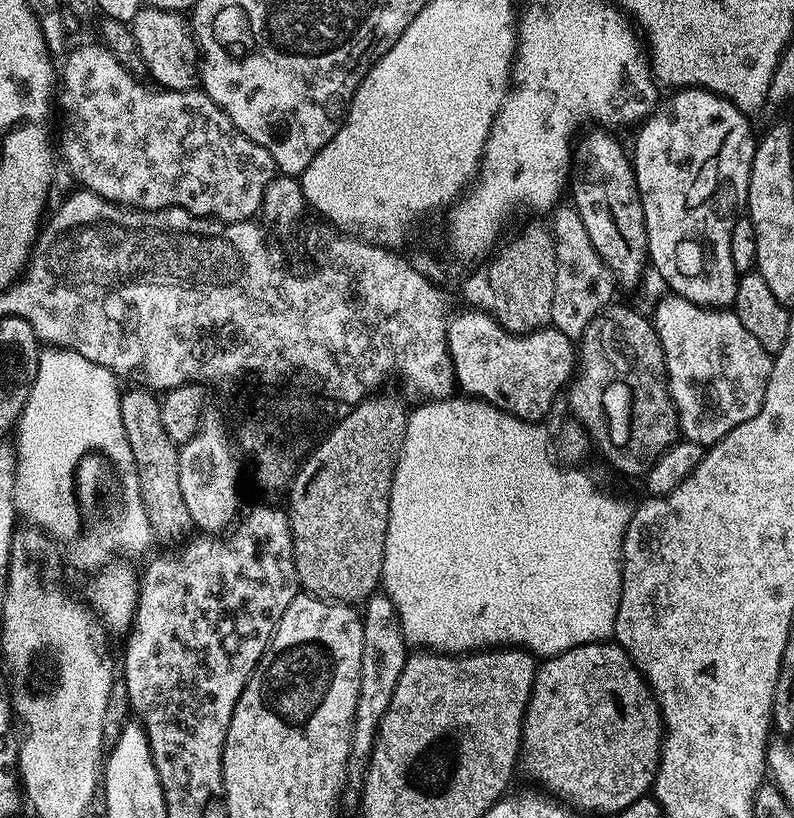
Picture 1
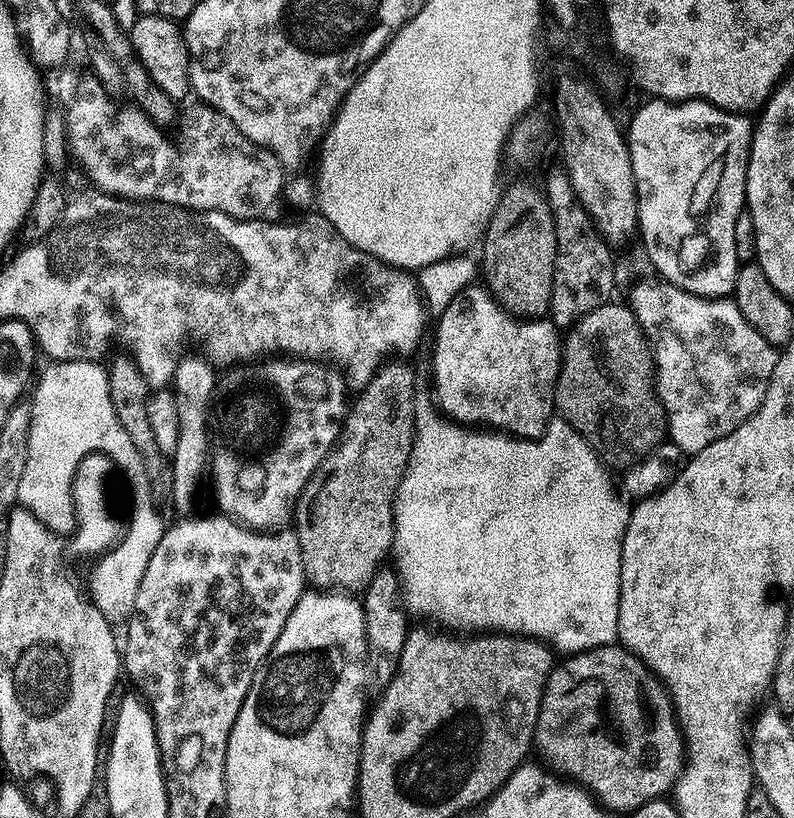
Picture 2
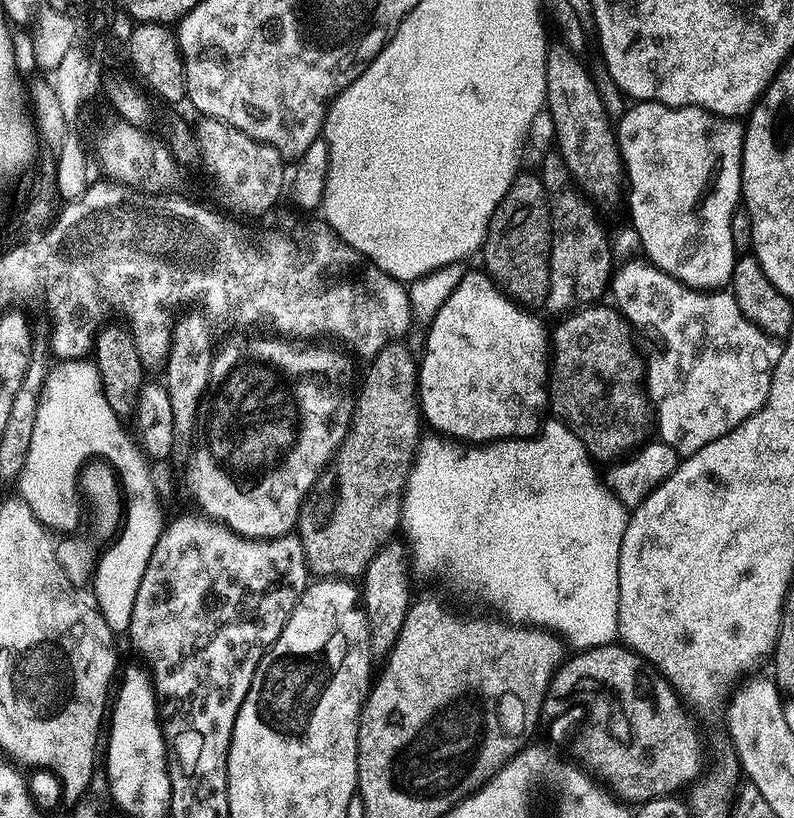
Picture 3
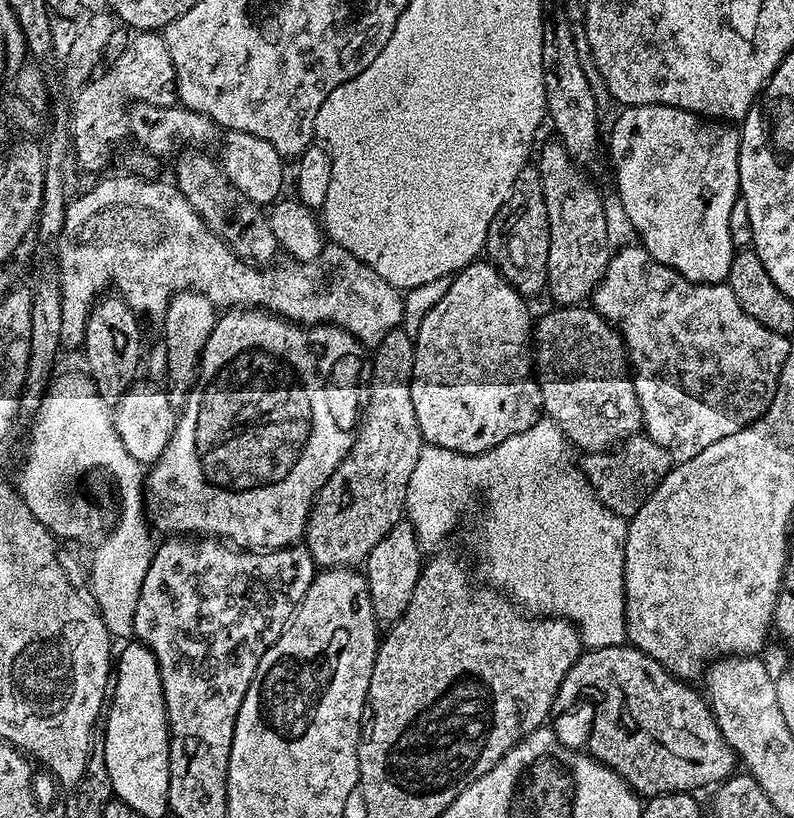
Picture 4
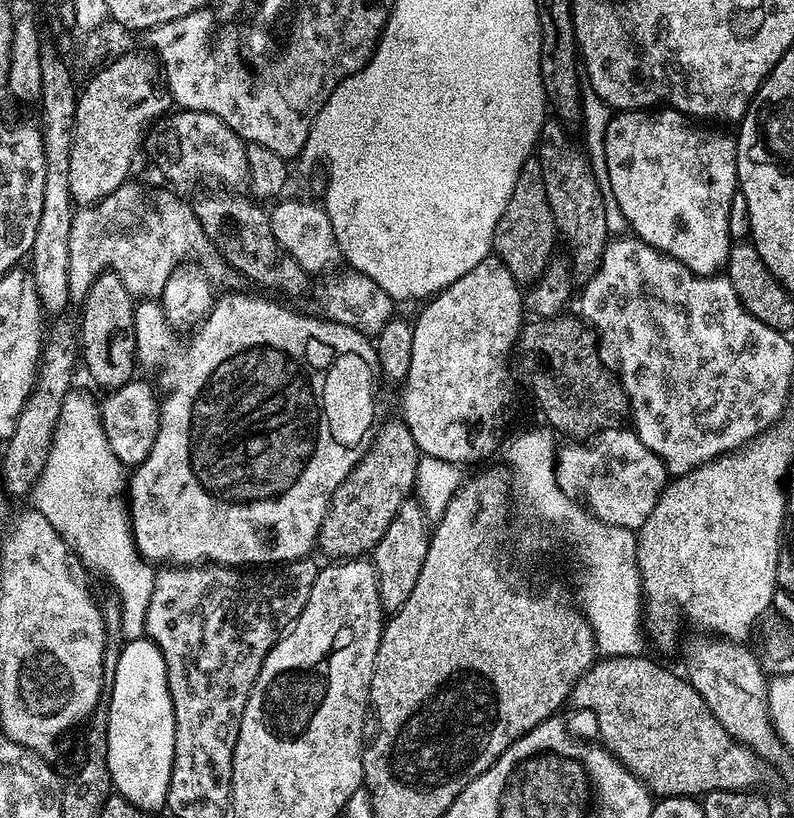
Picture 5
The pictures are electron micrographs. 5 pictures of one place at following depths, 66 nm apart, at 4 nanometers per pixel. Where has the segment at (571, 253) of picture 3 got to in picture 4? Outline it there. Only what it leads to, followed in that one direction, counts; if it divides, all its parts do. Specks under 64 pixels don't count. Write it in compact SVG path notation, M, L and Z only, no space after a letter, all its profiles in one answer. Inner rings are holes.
M558 140L546 143L536 161L539 176L542 178L543 200L546 202L547 222L550 223L550 258L548 259L547 295L552 295L556 306L580 306L591 301L593 292L606 274L614 251L606 234L606 216L603 195L582 174L583 169L572 160L569 152Z

